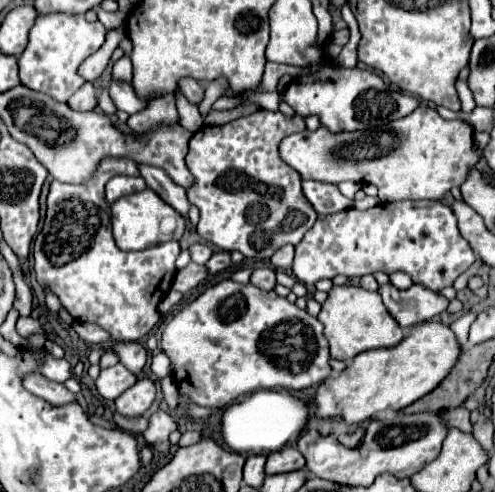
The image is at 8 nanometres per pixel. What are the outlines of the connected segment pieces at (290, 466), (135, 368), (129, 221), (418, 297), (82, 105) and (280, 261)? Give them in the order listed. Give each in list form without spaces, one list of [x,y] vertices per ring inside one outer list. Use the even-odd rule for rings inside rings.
[[[285,446],[281,448],[281,452],[271,452],[267,456],[265,474],[283,474],[283,472],[293,472],[303,468],[305,468],[303,454],[293,446]]]
[[[119,342],[113,348],[119,358],[121,364],[125,364],[133,374],[139,374],[147,362],[147,350],[139,344],[139,342]]]
[[[153,190],[137,192],[131,196],[125,196],[117,200],[111,206],[111,224],[113,224],[113,238],[117,246],[125,252],[131,250],[145,250],[169,240],[179,240],[185,232],[185,220],[181,214],[177,214],[169,204],[165,204]],[[171,218],[171,224],[165,224],[163,220]]]
[[[385,284],[377,290],[383,298],[389,314],[399,322],[401,328],[427,322],[433,316],[447,310],[447,300],[421,284],[413,284],[407,290],[399,290],[393,284]]]
[[[85,82],[81,90],[77,90],[69,100],[67,104],[73,108],[73,110],[93,110],[97,106],[97,98],[95,98],[95,88],[91,82]]]
[[[283,246],[283,248],[279,248],[279,250],[269,258],[269,262],[271,262],[275,268],[289,270],[291,264],[293,264],[293,252],[295,252],[293,246]]]

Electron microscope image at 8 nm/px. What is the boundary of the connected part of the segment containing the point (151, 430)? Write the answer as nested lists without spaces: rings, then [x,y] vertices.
[[[157,410],[149,418],[149,428],[143,432],[143,438],[149,446],[159,450],[159,454],[167,454],[169,450],[169,434],[177,428],[175,418],[169,412]]]

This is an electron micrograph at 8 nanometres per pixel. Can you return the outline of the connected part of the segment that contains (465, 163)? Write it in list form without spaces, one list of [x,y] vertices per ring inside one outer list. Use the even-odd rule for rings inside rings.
[[[419,106],[409,116],[375,130],[331,134],[325,128],[319,128],[315,132],[295,132],[281,140],[279,156],[287,166],[297,170],[303,180],[319,180],[329,184],[351,180],[357,184],[375,184],[379,188],[381,202],[441,200],[453,186],[461,186],[465,182],[469,168],[473,168],[479,160],[479,154],[473,150],[473,130],[465,122],[443,120],[429,106]]]

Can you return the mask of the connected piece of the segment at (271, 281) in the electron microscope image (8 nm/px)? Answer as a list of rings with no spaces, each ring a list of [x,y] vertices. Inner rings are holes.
[[[269,266],[257,268],[257,270],[253,270],[249,282],[251,282],[253,286],[261,288],[261,290],[273,290],[273,286],[277,284],[277,282],[275,282],[275,270],[269,268]]]

